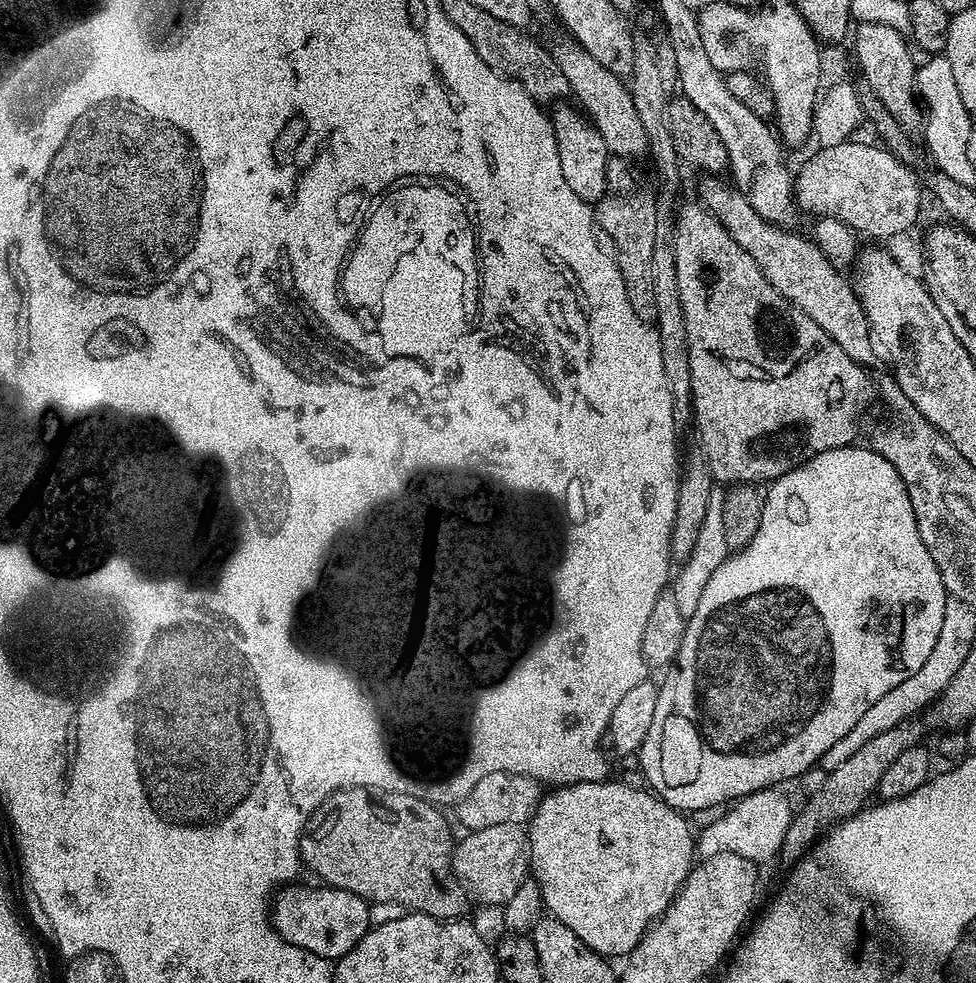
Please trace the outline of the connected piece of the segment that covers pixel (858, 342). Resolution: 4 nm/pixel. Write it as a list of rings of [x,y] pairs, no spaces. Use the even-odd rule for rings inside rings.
[[[704,174],[699,179],[699,203],[713,212],[718,222],[726,226],[730,238],[734,238],[734,242],[738,242],[738,246],[742,246],[742,250],[746,250],[746,254],[758,262],[770,286],[774,286],[782,298],[802,310],[802,314],[814,318],[814,322],[818,322],[818,326],[822,326],[822,330],[826,330],[826,334],[830,334],[830,338],[834,338],[834,342],[838,342],[838,346],[842,346],[842,350],[846,350],[854,362],[865,366],[875,365],[877,359],[874,346],[870,346],[870,326],[866,322],[866,314],[851,283],[846,282],[845,277],[844,280],[840,277],[843,275],[826,258],[826,254],[822,254],[820,247],[809,237],[807,240],[799,236],[796,230],[766,222],[766,218],[762,218],[762,214],[758,214],[758,210],[754,210],[748,199],[727,179],[716,174]]]

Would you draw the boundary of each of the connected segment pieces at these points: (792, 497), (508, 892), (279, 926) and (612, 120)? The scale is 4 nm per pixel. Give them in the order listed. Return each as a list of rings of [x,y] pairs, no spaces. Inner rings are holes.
[[[871,446],[860,447],[826,450],[771,481],[764,496],[758,534],[754,534],[747,546],[733,551],[714,571],[702,592],[697,610],[686,620],[682,646],[674,663],[667,669],[668,677],[664,684],[659,685],[654,722],[650,722],[650,730],[638,753],[640,768],[648,779],[647,787],[672,808],[685,814],[700,812],[703,808],[719,809],[763,788],[783,785],[783,780],[792,780],[812,767],[815,769],[826,750],[830,750],[834,742],[846,738],[846,734],[850,734],[851,728],[858,723],[858,718],[862,718],[862,714],[866,714],[866,710],[870,710],[882,694],[890,694],[894,686],[918,674],[926,658],[930,658],[930,650],[934,650],[934,642],[938,642],[938,634],[942,630],[942,614],[946,614],[946,602],[950,597],[944,589],[942,574],[934,558],[930,558],[930,550],[926,550],[918,534],[918,522],[898,470],[892,468],[890,462],[886,462],[886,458],[879,456]],[[880,496],[889,496],[900,507],[904,524],[868,524],[868,512],[872,516],[884,516],[888,512]]]
[[[519,824],[486,826],[486,830],[468,832],[465,840],[455,845],[452,871],[480,900],[504,906],[514,897],[530,876],[528,833]],[[476,891],[476,892],[475,892]]]
[[[316,886],[320,888],[292,888],[289,892],[283,892],[283,890],[277,891],[274,896],[274,903],[270,908],[270,915],[272,918],[272,925],[276,927],[276,932],[279,933],[281,938],[286,942],[290,942],[292,947],[300,948],[301,950],[310,950],[313,956],[321,956],[326,958],[329,962],[335,962],[340,959],[340,957],[345,956],[351,948],[353,948],[357,942],[366,935],[368,929],[371,925],[370,914],[368,913],[369,903],[367,900],[363,900],[358,894],[350,894],[346,890],[341,888],[329,888],[327,886]]]
[[[563,38],[556,45],[551,45],[552,57],[562,66],[571,95],[576,95],[575,103],[586,113],[593,126],[602,134],[609,153],[616,156],[640,156],[649,151],[645,127],[638,118],[634,98],[629,92],[629,85],[610,70],[606,70],[597,59],[590,58],[577,40]]]

